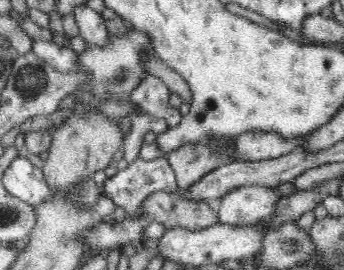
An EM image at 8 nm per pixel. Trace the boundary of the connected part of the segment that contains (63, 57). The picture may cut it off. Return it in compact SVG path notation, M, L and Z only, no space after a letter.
M33 38L31 48L37 63L46 63L61 73L73 73L80 68L78 54L73 52L69 46L60 48L49 40Z

